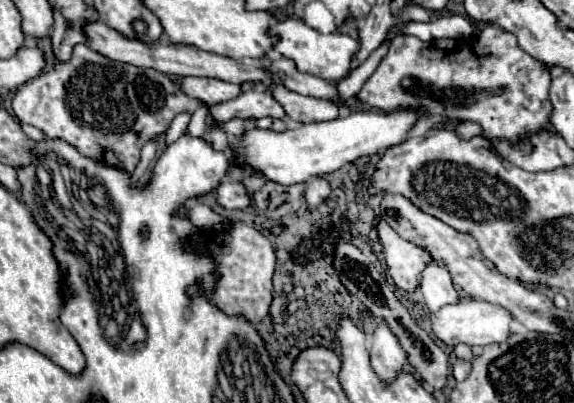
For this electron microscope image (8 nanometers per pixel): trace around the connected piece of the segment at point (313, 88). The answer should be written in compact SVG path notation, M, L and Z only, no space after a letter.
M281 59L281 61L273 61L269 71L273 71L273 75L277 75L277 79L289 89L295 91L299 95L309 95L315 99L329 99L335 105L345 105L339 99L339 91L337 85L331 81L325 81L321 77L315 77L311 73L303 73L297 69L297 65L291 59Z

